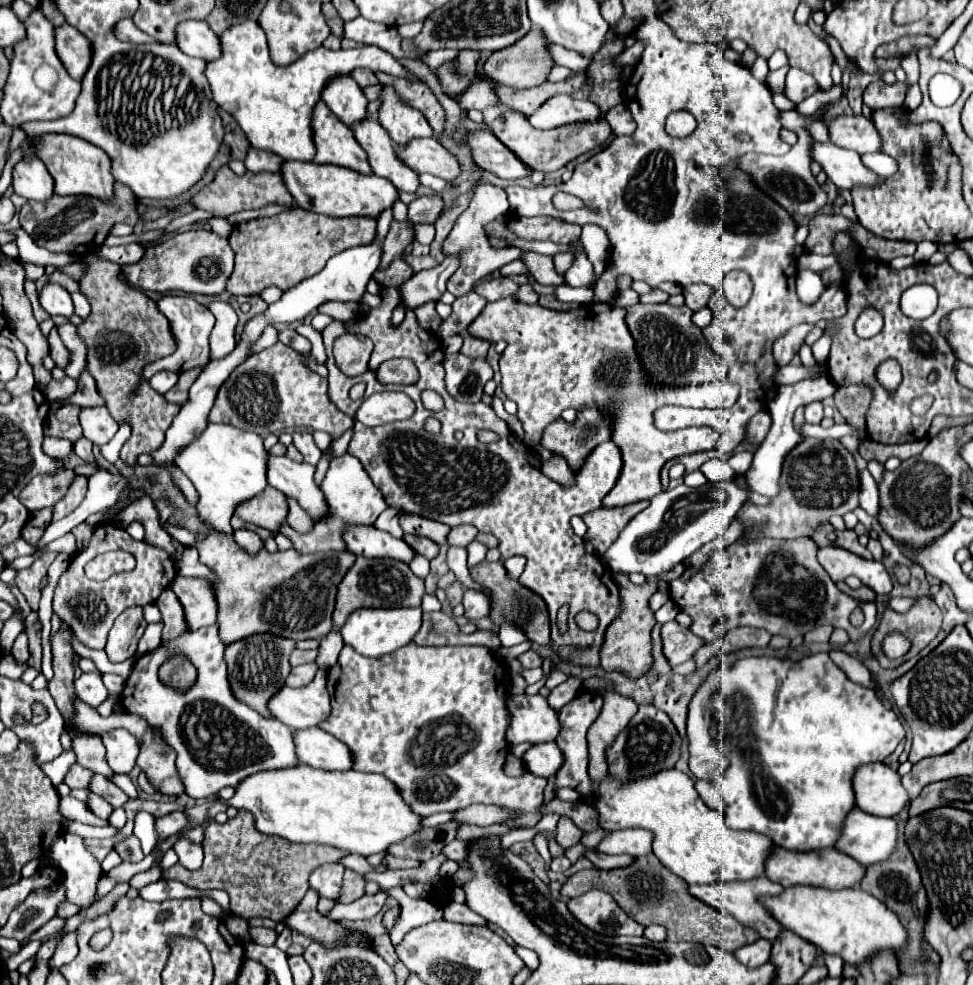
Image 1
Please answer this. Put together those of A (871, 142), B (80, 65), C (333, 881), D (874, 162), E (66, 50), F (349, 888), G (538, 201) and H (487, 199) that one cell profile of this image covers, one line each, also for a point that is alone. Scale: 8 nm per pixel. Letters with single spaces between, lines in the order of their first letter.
A
B E
C
D
F
G
H

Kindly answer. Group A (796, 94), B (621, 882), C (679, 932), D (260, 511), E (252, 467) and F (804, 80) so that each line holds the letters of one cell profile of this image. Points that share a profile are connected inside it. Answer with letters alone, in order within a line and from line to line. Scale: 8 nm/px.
A F
B C
D
E

